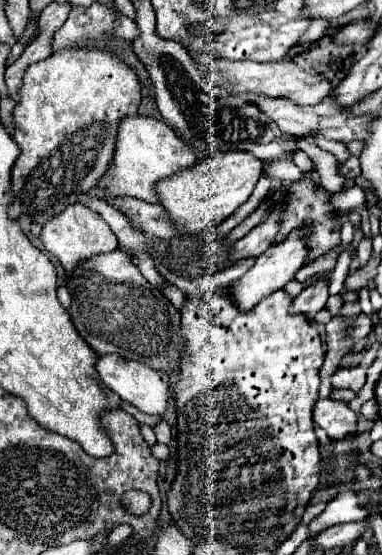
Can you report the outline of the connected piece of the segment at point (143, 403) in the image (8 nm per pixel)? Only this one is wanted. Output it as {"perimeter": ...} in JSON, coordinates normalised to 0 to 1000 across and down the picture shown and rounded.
{"perimeter":[[[277,638],[277,641],[257,641],[251,652],[251,667],[267,681],[267,688],[298,703],[325,724],[356,732],[361,739],[372,739],[377,746],[403,746],[403,750],[429,750],[440,742],[440,721],[445,721],[445,688],[440,688],[440,674],[419,670],[419,667],[398,667],[382,656],[351,652],[351,649],[325,649],[309,638]]]}

